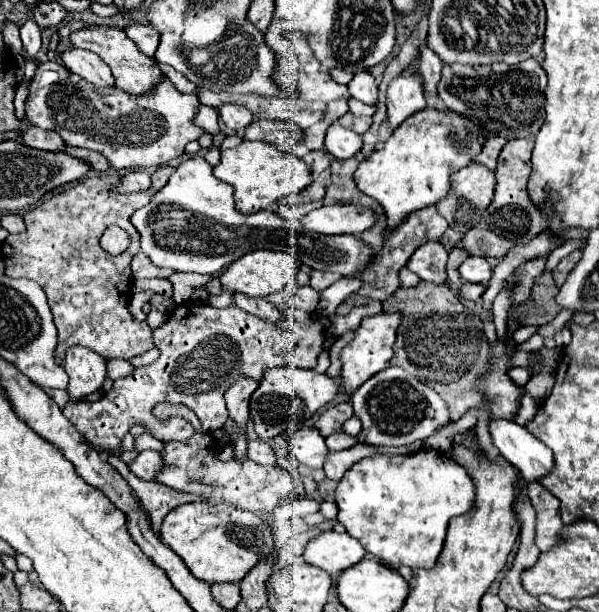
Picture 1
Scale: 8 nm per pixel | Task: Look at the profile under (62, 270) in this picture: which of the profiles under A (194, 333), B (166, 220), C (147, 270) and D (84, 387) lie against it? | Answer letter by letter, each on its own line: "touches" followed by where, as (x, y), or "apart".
A: touches (153, 338)
B: touches (134, 226)
C: touches (130, 265)
D: touches (86, 347)

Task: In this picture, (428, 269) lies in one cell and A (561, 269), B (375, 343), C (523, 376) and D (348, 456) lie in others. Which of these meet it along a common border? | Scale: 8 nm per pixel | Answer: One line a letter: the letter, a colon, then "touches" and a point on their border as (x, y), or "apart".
A: apart
B: apart
C: apart
D: apart

